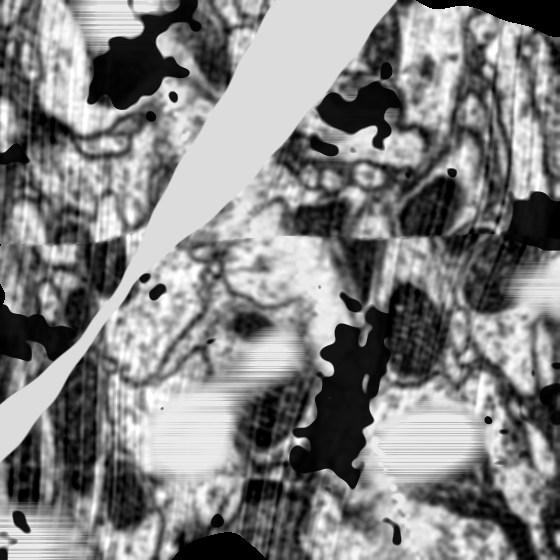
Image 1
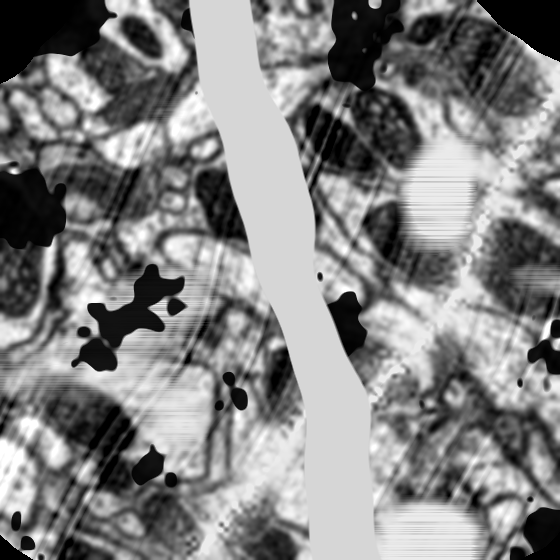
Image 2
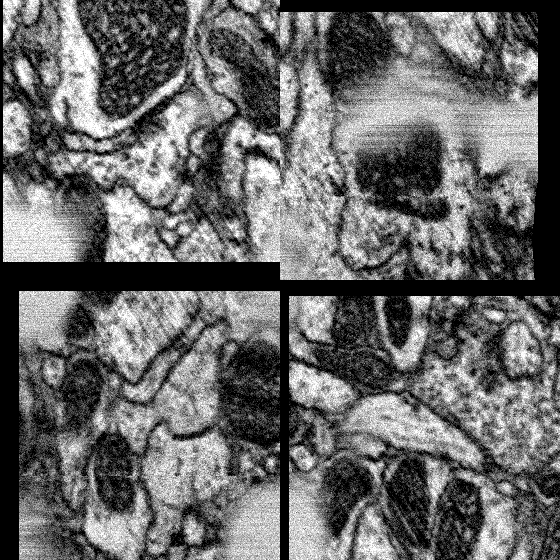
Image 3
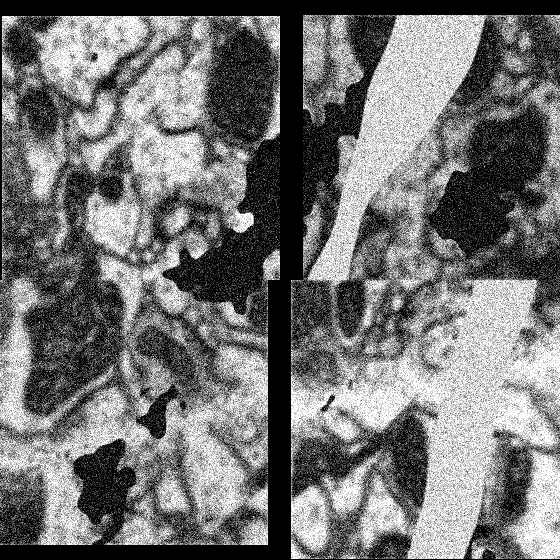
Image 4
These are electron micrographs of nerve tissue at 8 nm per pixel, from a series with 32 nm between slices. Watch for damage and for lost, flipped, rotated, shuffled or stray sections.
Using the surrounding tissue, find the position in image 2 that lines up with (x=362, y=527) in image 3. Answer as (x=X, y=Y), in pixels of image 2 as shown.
(x=328, y=196)

